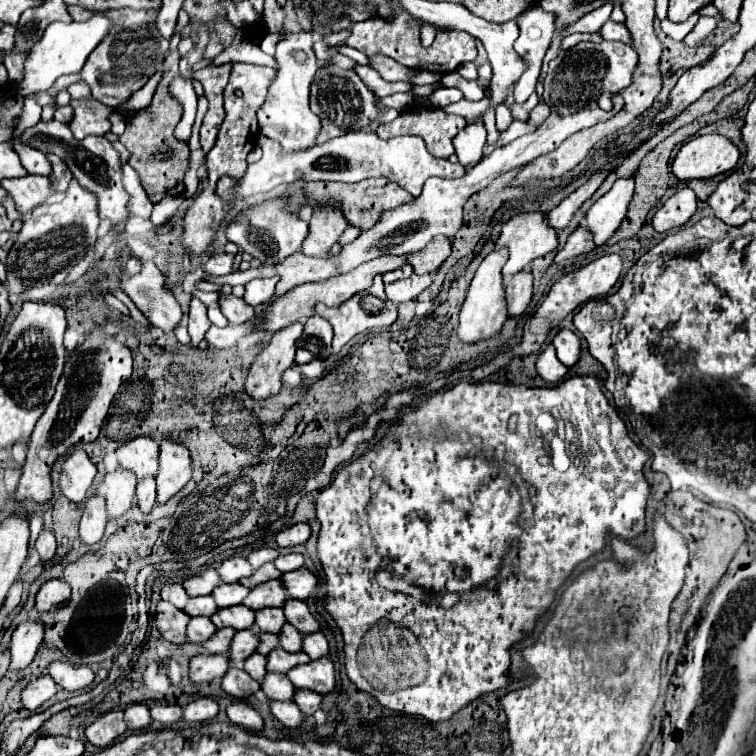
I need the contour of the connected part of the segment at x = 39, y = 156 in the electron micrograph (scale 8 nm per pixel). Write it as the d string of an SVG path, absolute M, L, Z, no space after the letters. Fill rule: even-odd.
M15 140L13 144L15 144L13 150L19 154L21 164L23 164L27 174L41 174L41 176L51 174L51 166L47 164L47 158L45 158L43 152L39 152L35 148L29 148L27 144L19 144L19 140Z

